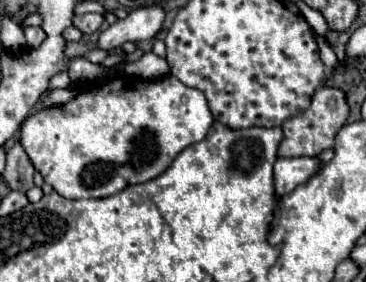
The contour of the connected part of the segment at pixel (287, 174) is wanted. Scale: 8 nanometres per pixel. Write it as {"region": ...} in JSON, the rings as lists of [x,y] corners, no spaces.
{"region":[[[292,157],[278,159],[274,165],[274,193],[282,197],[306,183],[320,169],[320,161],[314,157]]]}

